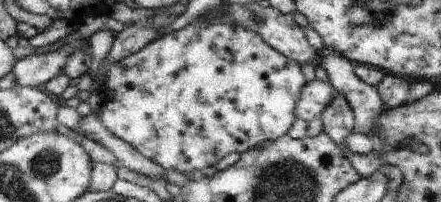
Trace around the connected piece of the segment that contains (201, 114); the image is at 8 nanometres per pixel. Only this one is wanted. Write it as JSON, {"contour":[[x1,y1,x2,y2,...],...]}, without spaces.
{"contour":[[200,21,187,25,185,28,171,34,166,34,122,61,108,64,105,75,105,83,101,89,106,97,104,97,105,101,102,103,99,113,99,117,104,122,104,125,115,136,121,137,126,143,129,143,148,157,148,159,160,164,163,169,178,171,189,178,192,177,192,172,204,169,208,165,214,166,217,161,224,159,230,153,236,153,237,151,242,155,242,153,250,152,251,149,257,148,263,143,285,136,290,131,292,123,296,121,296,106,300,99,302,88,307,84,306,77,304,77,304,73,300,69,300,64,292,58,286,57,279,50,274,49,256,32,235,24,207,24]]}

